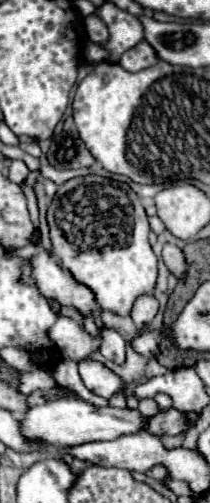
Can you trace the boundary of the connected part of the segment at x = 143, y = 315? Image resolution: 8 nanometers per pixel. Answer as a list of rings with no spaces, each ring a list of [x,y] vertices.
[[[140,295],[134,301],[132,319],[134,319],[134,323],[136,323],[138,329],[150,325],[150,321],[154,319],[156,313],[158,313],[158,299],[154,295]]]

